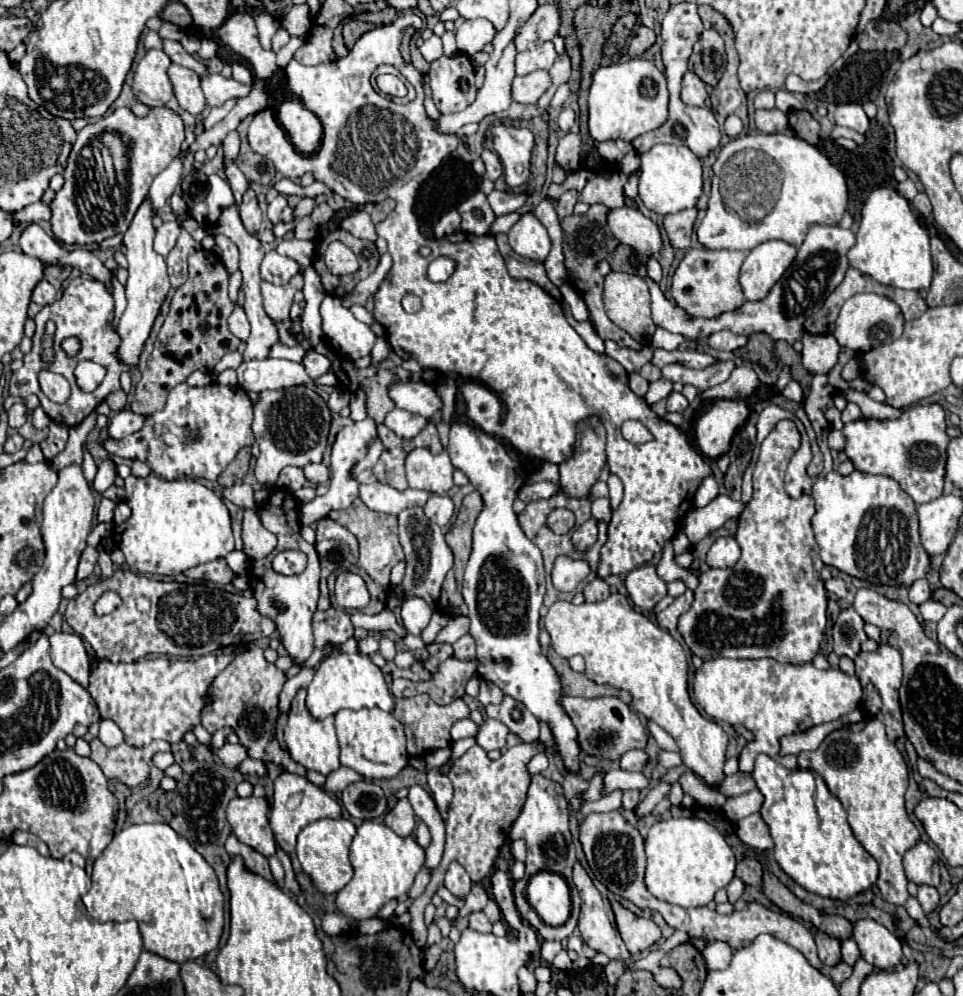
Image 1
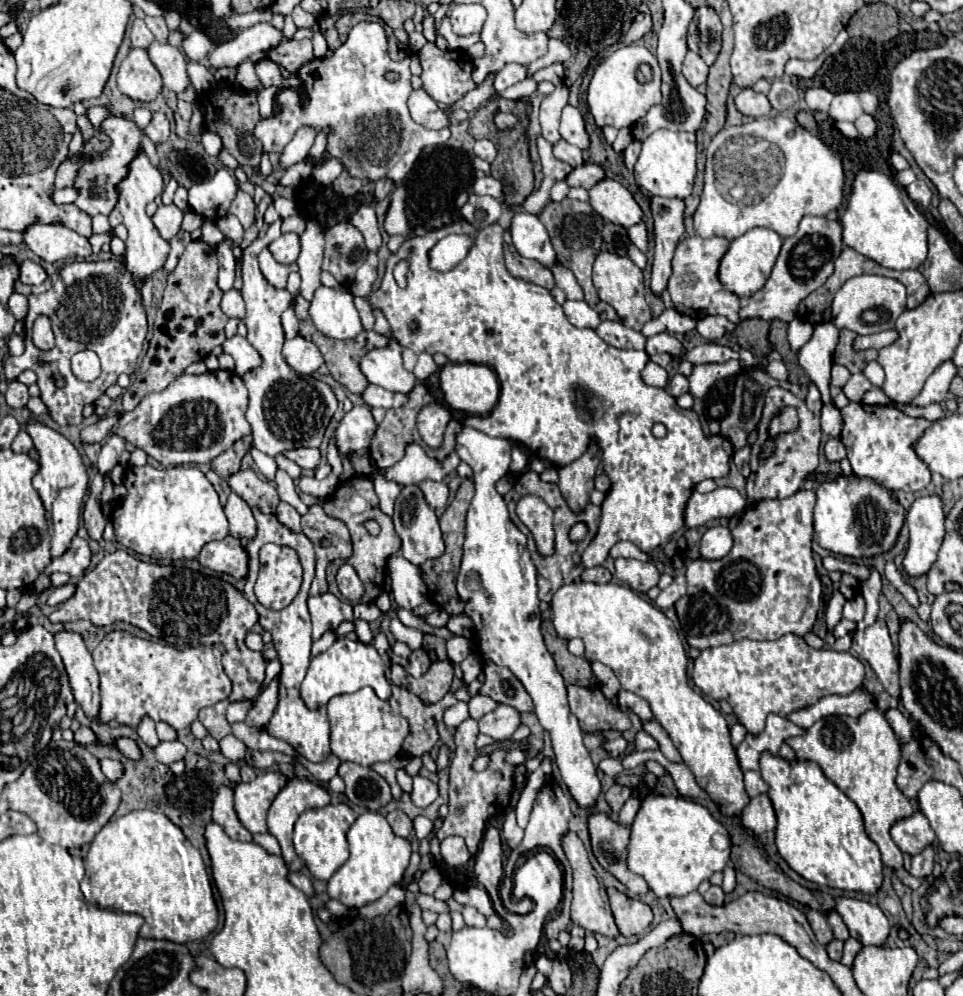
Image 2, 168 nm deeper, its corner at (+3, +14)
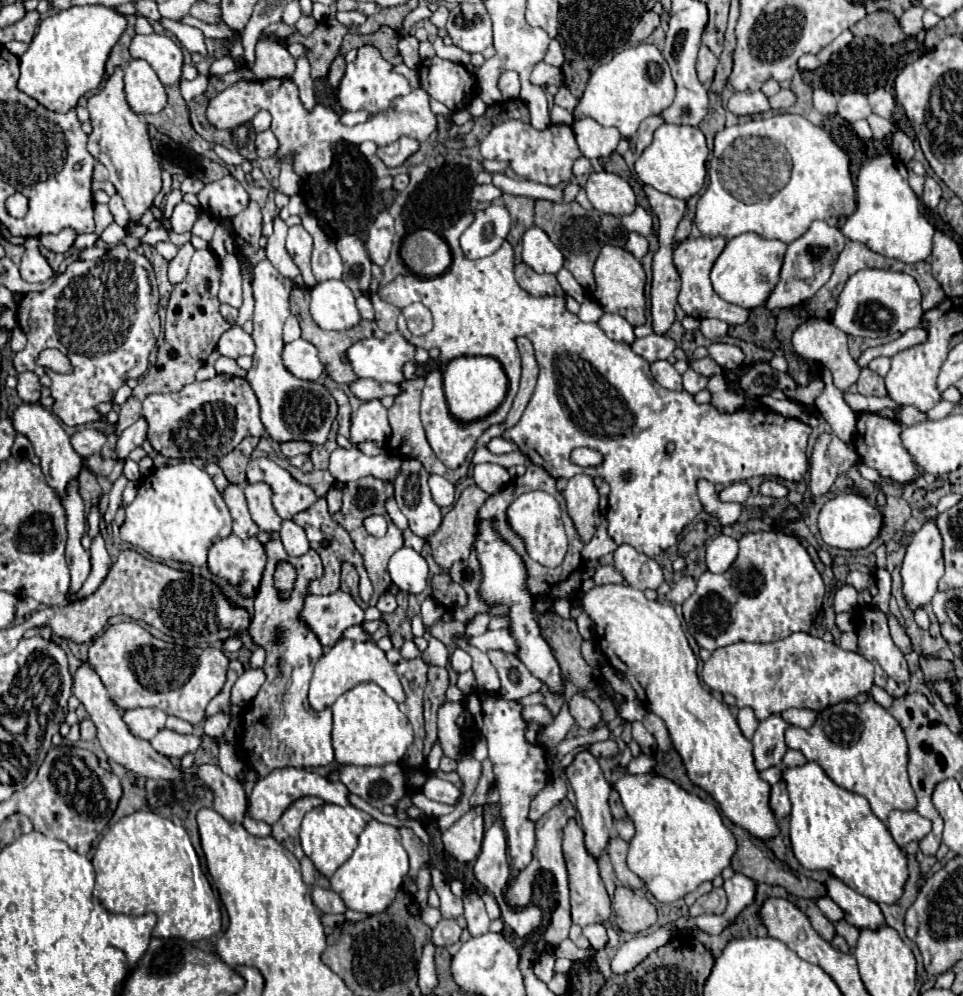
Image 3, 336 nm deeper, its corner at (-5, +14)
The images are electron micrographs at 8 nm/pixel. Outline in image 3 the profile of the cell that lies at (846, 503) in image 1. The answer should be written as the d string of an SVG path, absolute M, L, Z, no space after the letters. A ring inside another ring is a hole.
M844 494L844 496L834 496L830 498L820 514L818 514L818 528L822 534L822 540L828 546L834 548L846 548L846 550L858 550L868 546L880 530L880 510L876 506L870 506L862 496L858 494Z

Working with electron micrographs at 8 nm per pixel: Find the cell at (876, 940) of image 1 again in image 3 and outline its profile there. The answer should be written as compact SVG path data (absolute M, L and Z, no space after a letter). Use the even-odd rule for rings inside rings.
M830 876L826 882L824 882L826 890L828 890L828 896L840 906L840 910L844 912L844 920L856 928L878 928L878 926L884 926L886 920L884 920L884 914L880 910L880 906L858 894L856 890L848 888L844 882L840 882L838 878Z

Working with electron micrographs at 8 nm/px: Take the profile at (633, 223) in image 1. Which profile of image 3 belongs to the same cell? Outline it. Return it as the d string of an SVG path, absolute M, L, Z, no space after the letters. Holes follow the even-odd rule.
M606 170L590 172L584 190L592 206L602 214L624 216L630 214L636 206L636 196L630 184L622 180L618 174Z

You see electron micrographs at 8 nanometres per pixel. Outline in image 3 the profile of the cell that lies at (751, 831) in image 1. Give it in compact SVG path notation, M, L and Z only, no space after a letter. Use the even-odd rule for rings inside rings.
M784 780L776 782L772 786L772 796L770 796L770 806L772 806L772 812L776 814L778 820L782 820L784 816L790 814L790 798L788 798L788 790L786 790L786 784Z

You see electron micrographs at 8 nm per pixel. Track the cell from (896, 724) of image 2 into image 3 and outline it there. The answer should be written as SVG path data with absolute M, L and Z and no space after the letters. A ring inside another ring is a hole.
M874 686L870 690L870 696L884 708L890 708L890 704L892 704L892 696L888 696L888 692L884 688L880 688L880 686Z

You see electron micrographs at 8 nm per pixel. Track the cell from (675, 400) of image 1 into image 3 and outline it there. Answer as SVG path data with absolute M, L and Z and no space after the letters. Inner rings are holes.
M688 368L682 374L682 378L684 378L684 390L690 392L690 394L696 394L696 392L700 392L700 390L704 390L708 386L708 378L706 376L700 376L692 368Z

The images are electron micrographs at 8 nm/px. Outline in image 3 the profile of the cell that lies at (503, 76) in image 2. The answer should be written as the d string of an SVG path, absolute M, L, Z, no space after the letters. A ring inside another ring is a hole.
M504 72L498 80L498 88L502 92L502 100L516 100L520 94L520 80L516 72Z

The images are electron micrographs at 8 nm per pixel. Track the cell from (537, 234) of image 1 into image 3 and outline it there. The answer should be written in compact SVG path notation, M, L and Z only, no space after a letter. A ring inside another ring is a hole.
M532 226L524 234L522 244L524 244L522 262L526 266L530 266L534 272L556 274L562 268L562 264L564 264L562 252L550 242L546 232L542 232L538 226Z

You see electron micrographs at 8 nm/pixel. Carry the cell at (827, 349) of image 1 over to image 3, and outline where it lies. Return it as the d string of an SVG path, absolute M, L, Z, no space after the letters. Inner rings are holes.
M824 370L822 380L826 384L824 392L814 400L814 408L826 418L826 422L832 426L832 432L848 442L854 436L856 430L856 414L854 410L844 402L842 392L832 384L832 374Z

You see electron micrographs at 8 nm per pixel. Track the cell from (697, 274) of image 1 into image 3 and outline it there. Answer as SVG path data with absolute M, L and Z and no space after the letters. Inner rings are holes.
M700 236L700 238L688 238L684 242L680 242L674 248L674 266L678 270L678 274L682 272L682 288L678 294L678 304L680 308L686 312L686 316L692 318L718 318L728 322L730 326L734 324L744 324L748 318L748 310L734 306L730 302L724 302L710 284L710 270L712 264L716 262L716 258L720 256L720 252L724 250L726 240L722 236L716 238L708 238L708 236Z

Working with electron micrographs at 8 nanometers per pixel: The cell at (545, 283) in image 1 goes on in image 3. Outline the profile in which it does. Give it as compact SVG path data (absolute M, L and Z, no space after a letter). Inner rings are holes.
M518 264L514 272L516 272L516 282L530 296L564 296L564 290L560 288L554 274L536 274L526 264Z

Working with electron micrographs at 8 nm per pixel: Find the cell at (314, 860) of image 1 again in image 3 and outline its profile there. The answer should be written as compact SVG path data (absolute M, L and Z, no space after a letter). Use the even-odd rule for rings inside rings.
M336 804L316 806L302 820L302 828L300 828L302 850L314 862L316 870L330 878L352 856L352 852L356 848L356 842L358 842L358 836L370 820L372 820L370 814L354 808L352 804L348 804L346 808L336 806Z

